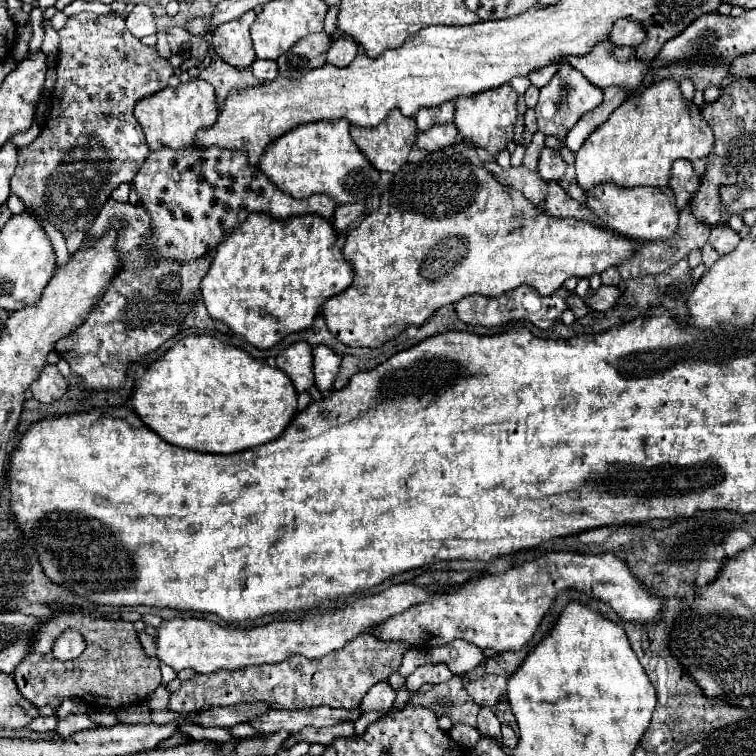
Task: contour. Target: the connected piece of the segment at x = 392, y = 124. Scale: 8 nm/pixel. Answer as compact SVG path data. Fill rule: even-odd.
M394 109L378 127L356 127L356 125L352 125L350 135L352 135L354 143L358 145L358 149L362 149L366 153L368 161L378 171L396 173L408 161L408 153L410 153L410 149L416 141L416 135L418 135L418 127L416 127L414 117L406 117L406 115L402 115L400 109Z

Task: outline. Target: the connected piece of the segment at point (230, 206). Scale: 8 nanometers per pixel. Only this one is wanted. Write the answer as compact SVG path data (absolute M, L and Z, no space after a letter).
M162 147L160 151L152 151L144 165L140 167L138 175L132 181L140 205L150 215L150 235L146 237L146 247L152 257L156 259L174 259L174 261L192 261L208 255L214 247L218 247L226 233L232 231L236 225L246 221L250 213L266 213L272 219L286 219L292 215L306 215L314 213L324 219L330 219L334 213L336 203L328 195L310 195L306 199L292 199L288 193L282 193L266 175L262 175L260 167L250 165L246 151L232 151L222 147L184 147L184 149L170 149Z

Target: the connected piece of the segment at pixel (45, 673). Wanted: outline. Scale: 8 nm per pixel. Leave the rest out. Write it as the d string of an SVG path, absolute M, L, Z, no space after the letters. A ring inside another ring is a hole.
M64 613L54 615L46 621L42 633L34 635L36 643L30 655L14 671L14 681L22 695L36 707L50 705L58 709L66 697L84 699L84 703L102 709L120 709L136 705L148 699L150 693L162 683L160 681L160 661L144 653L138 633L128 621L112 621L84 613ZM76 629L86 641L86 649L78 659L60 661L52 655L54 641L66 631Z

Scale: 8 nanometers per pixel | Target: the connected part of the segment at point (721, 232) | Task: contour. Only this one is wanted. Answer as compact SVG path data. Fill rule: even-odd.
M716 225L712 227L710 233L710 245L716 249L718 255L726 255L730 251L734 251L740 243L740 235L736 231L732 231L728 225Z

